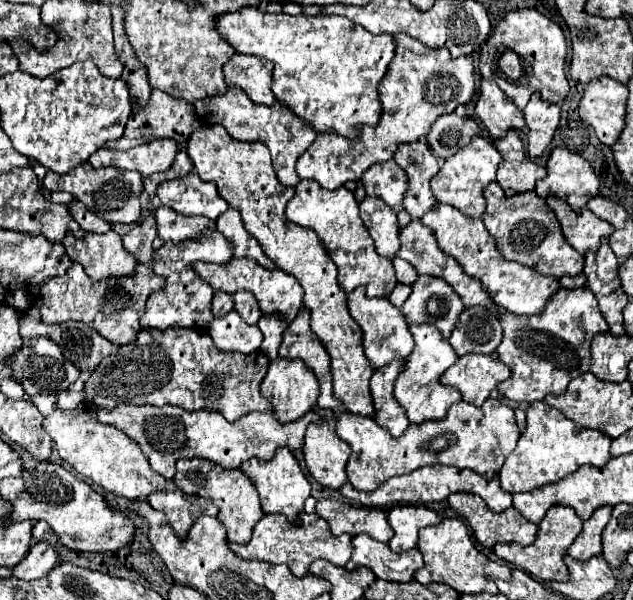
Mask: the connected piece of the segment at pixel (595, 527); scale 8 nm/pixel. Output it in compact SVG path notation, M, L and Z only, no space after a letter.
M604 505L604 507L596 509L588 521L584 521L582 533L574 539L574 543L568 549L568 555L572 559L588 561L590 557L602 553L602 531L604 531L606 523L610 521L610 513L612 513L612 507Z

